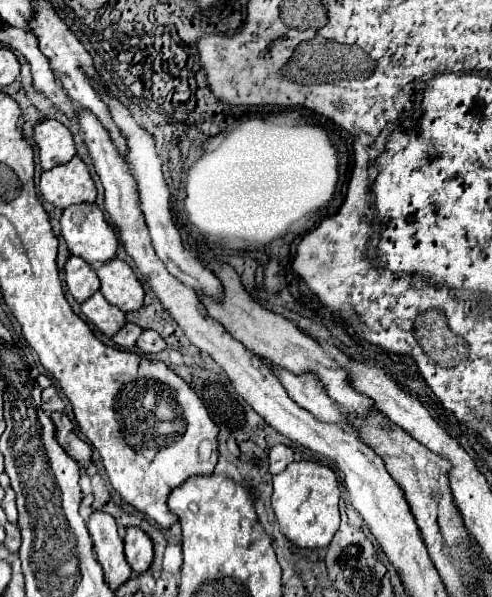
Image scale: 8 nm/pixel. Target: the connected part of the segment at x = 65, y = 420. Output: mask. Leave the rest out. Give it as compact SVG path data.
M52 413L50 415L54 425L56 425L56 431L58 431L58 439L60 439L60 445L70 453L74 455L80 465L84 465L86 461L90 461L92 457L92 449L90 445L78 435L74 423L70 421L70 417L66 413Z

